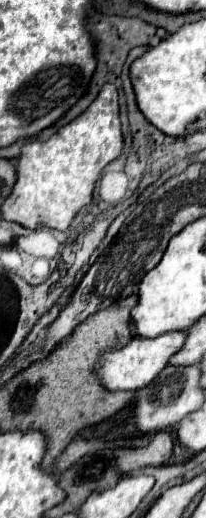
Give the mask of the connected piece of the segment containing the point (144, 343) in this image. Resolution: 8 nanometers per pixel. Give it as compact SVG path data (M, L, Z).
M181 331L163 333L155 339L133 337L133 341L129 341L125 347L109 351L103 357L99 357L99 361L95 365L97 379L109 391L117 391L117 389L137 391L137 389L149 385L149 381L153 381L153 377L157 377L157 373L161 373L161 369L169 363L169 357L173 353L177 353L177 349L181 349L183 341L185 341L185 333L181 333Z

